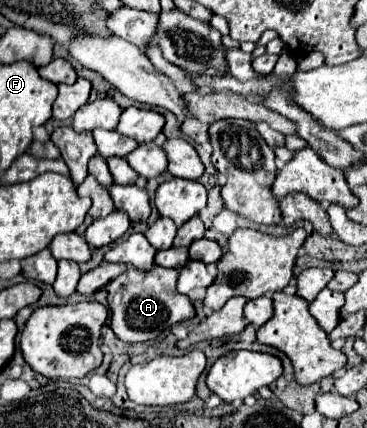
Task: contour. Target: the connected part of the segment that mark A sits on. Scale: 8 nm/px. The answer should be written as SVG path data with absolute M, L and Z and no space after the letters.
M133 264L127 266L127 272L117 276L107 286L107 300L111 310L111 328L123 342L147 342L163 334L177 322L189 320L195 316L195 308L191 300L175 290L177 284L177 270L153 266L149 272L135 268Z

